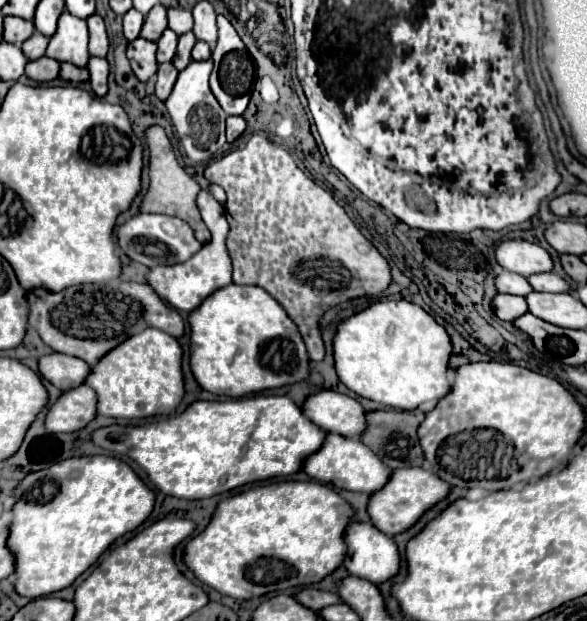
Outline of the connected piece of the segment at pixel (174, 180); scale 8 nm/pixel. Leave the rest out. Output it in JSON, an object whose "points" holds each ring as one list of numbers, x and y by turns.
{"points":[[162,126,148,128,146,136,148,136,148,146,150,146,150,190,148,190,140,210,150,212,150,214,178,216,194,228,196,238,200,242,204,242,204,244,210,242,210,232,208,232,204,220,200,218,200,212,196,206,196,196,200,192,200,184,178,164,178,156,174,152,174,146,172,146,172,142,166,136,166,130]]}

